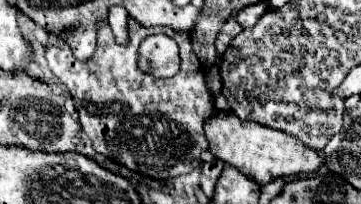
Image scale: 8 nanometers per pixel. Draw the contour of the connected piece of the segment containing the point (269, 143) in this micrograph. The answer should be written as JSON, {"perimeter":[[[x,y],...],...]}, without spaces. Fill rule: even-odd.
{"perimeter":[[[215,110],[213,116],[205,122],[205,138],[209,142],[209,152],[215,158],[223,160],[229,166],[235,166],[261,186],[279,176],[315,172],[323,164],[323,158],[315,150],[303,146],[289,134],[281,130],[271,130],[257,122],[239,120],[237,114],[225,110]]]}

